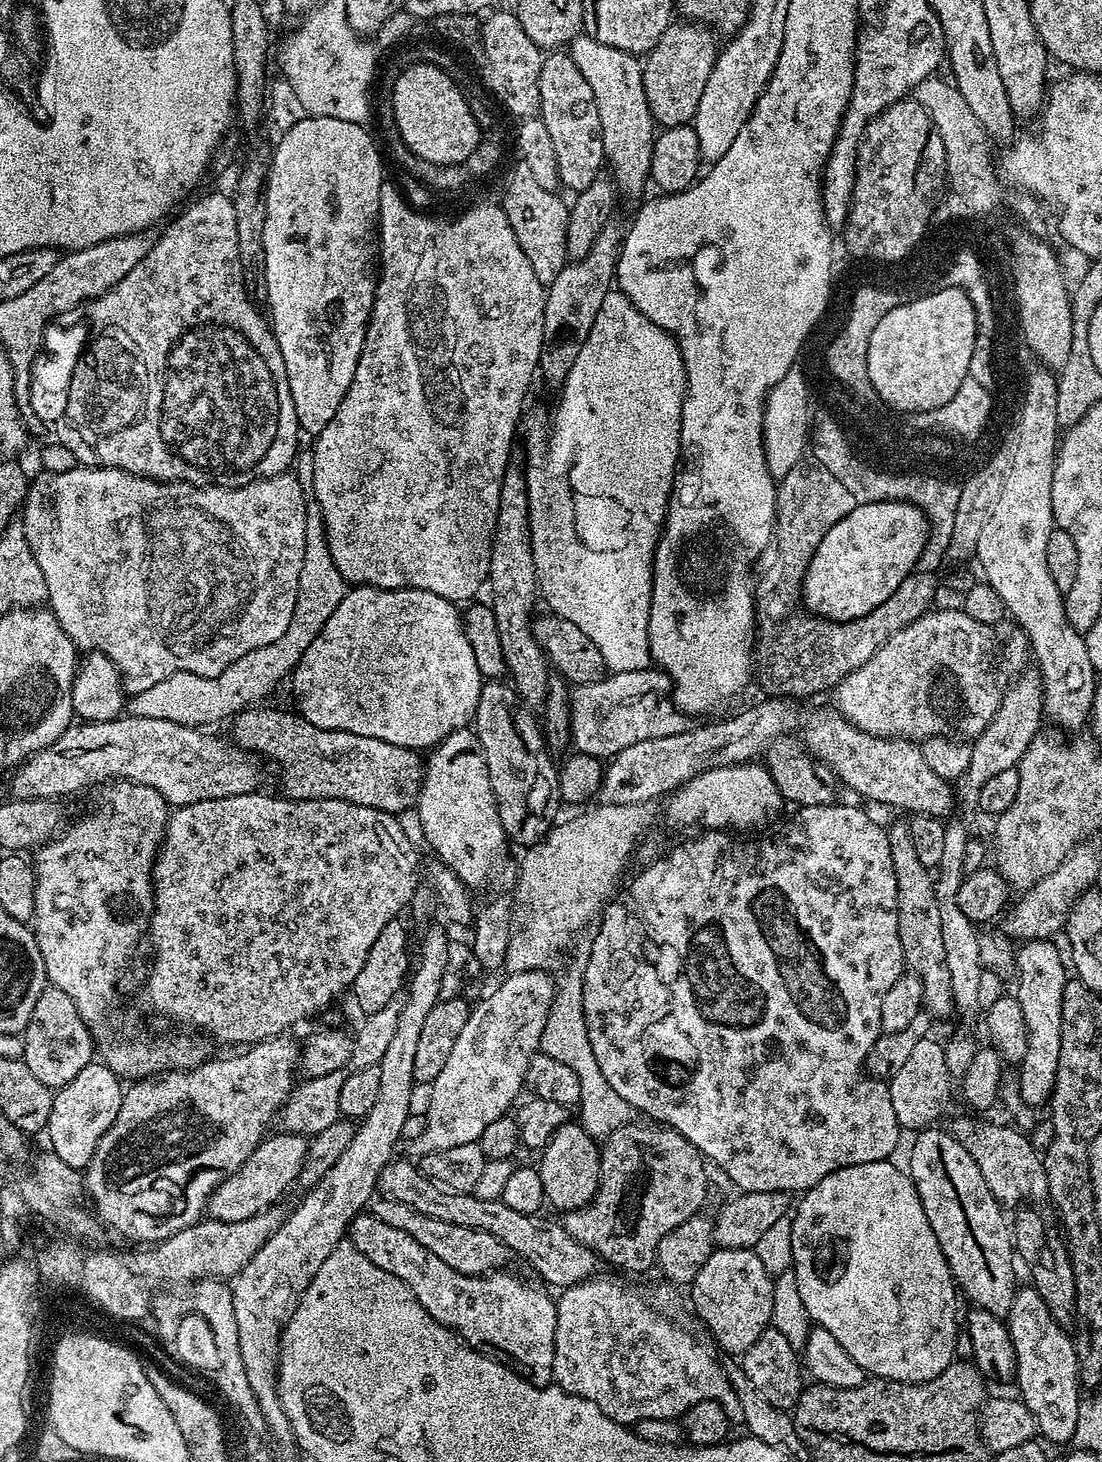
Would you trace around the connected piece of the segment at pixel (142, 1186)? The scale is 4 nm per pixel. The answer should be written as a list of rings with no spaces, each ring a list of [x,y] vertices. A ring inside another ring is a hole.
[[[281,1034],[278,1036],[271,1037],[267,1040],[263,1040],[261,1044],[254,1044],[248,1047],[245,1047],[243,1050],[237,1051],[240,1052],[237,1054],[237,1056],[224,1056],[221,1058],[221,1060],[211,1060],[211,1058],[205,1059],[203,1062],[197,1063],[195,1066],[188,1066],[185,1067],[183,1070],[169,1070],[166,1072],[158,1072],[155,1076],[149,1076],[143,1080],[137,1080],[135,1083],[131,1085],[125,1091],[124,1097],[122,1098],[122,1106],[118,1110],[118,1118],[114,1118],[114,1126],[110,1126],[110,1130],[106,1130],[106,1134],[101,1138],[101,1140],[98,1142],[98,1150],[94,1150],[94,1158],[90,1158],[90,1162],[88,1163],[88,1167],[86,1171],[83,1173],[84,1177],[84,1183],[86,1185],[86,1192],[87,1195],[90,1197],[90,1204],[91,1207],[94,1209],[96,1207],[96,1212],[98,1215],[100,1215],[100,1220],[102,1223],[105,1224],[106,1227],[109,1228],[112,1232],[117,1232],[120,1236],[125,1236],[128,1240],[137,1240],[138,1243],[140,1243],[140,1246],[155,1246],[160,1243],[162,1240],[168,1240],[173,1236],[174,1234],[178,1234],[182,1230],[186,1230],[190,1227],[191,1224],[197,1223],[205,1215],[206,1208],[203,1203],[200,1204],[184,1204],[184,1191],[188,1188],[188,1183],[192,1180],[192,1175],[195,1174],[195,1172],[198,1172],[200,1170],[220,1170],[224,1168],[223,1170],[227,1170],[228,1172],[237,1172],[240,1167],[246,1162],[246,1158],[250,1158],[250,1154],[254,1149],[257,1148],[258,1145],[260,1145],[261,1140],[265,1139],[266,1133],[269,1131],[268,1123],[275,1121],[277,1119],[278,1113],[281,1108],[283,1108],[285,1102],[288,1101],[288,1097],[292,1095],[292,1089],[294,1087],[294,1081],[292,1081],[292,1075],[297,1075],[298,1072],[298,1061],[301,1059],[302,1052],[301,1049],[298,1047],[298,1044],[295,1044],[292,1040],[287,1040],[289,1037],[287,1035]]]

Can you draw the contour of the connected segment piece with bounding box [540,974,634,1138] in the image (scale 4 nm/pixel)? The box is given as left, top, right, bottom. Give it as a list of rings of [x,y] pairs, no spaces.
[[[580,974],[559,981],[556,1000],[552,1004],[550,1014],[546,1018],[546,1026],[542,1030],[540,1051],[550,1054],[550,1058],[555,1058],[557,1062],[570,1066],[570,1070],[578,1074],[578,1084],[582,1086],[578,1105],[580,1111],[578,1123],[586,1130],[586,1134],[594,1138],[606,1138],[614,1134],[614,1130],[618,1130],[623,1124],[629,1123],[633,1119],[634,1110],[615,1092],[614,1086],[606,1082],[602,1070],[598,1070],[598,1058],[594,1058],[582,1006],[583,985],[584,978]]]

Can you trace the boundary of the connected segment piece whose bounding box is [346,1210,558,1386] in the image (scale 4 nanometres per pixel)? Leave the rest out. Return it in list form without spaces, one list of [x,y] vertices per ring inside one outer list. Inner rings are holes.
[[[368,1210],[353,1218],[352,1223],[348,1225],[346,1240],[347,1243],[353,1244],[359,1252],[366,1254],[366,1258],[370,1258],[370,1262],[374,1262],[374,1266],[382,1266],[382,1270],[386,1270],[386,1274],[394,1274],[394,1278],[406,1282],[406,1286],[410,1286],[414,1298],[418,1298],[418,1302],[422,1302],[426,1314],[430,1314],[430,1318],[434,1318],[442,1326],[451,1328],[453,1333],[459,1336],[465,1344],[469,1344],[483,1356],[491,1356],[492,1359],[501,1362],[511,1362],[510,1367],[520,1376],[525,1376],[532,1384],[548,1386],[553,1383],[552,1371],[554,1370],[554,1350],[556,1349],[554,1334],[558,1326],[558,1318],[556,1317],[556,1300],[554,1296],[551,1296],[553,1293],[547,1287],[541,1286],[539,1283],[531,1284],[530,1281],[523,1280],[520,1276],[511,1276],[508,1270],[497,1270],[483,1276],[462,1274],[458,1270],[454,1270],[454,1266],[446,1266],[446,1262],[442,1262],[442,1258],[438,1258],[438,1254],[426,1250],[426,1246],[422,1246],[422,1242],[410,1238],[410,1234],[406,1234],[406,1230],[402,1230],[396,1224],[382,1222],[382,1218],[373,1216]]]

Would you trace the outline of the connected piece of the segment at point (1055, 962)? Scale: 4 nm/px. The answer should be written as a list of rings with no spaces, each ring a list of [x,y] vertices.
[[[1051,939],[1029,940],[1021,943],[1015,953],[1015,969],[1020,977],[1016,980],[1014,995],[1022,1006],[1022,1014],[1026,1014],[1028,1031],[1026,1058],[1022,1058],[1018,1066],[1018,1085],[1022,1099],[1031,1106],[1049,1103],[1058,1070],[1058,1050],[1062,1046],[1062,990],[1066,990],[1070,972],[1065,957],[1064,960],[1060,957],[1052,943]]]

